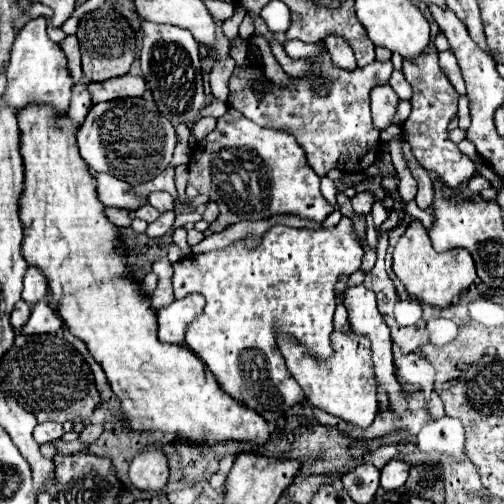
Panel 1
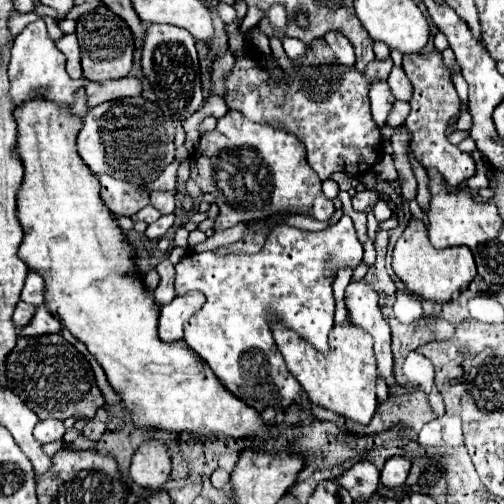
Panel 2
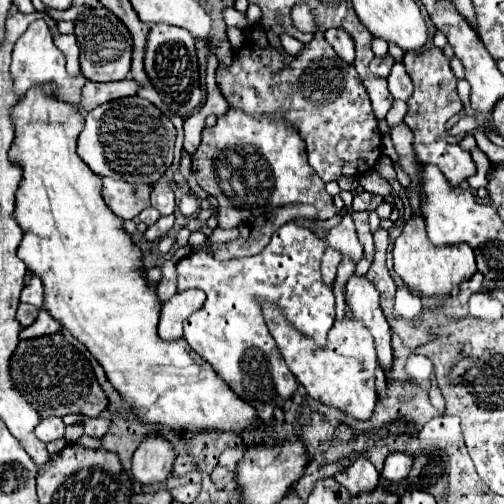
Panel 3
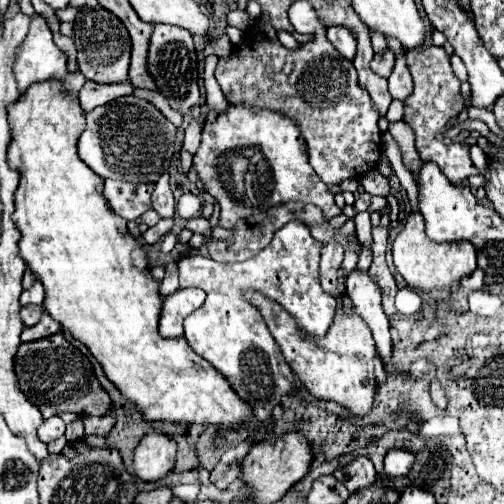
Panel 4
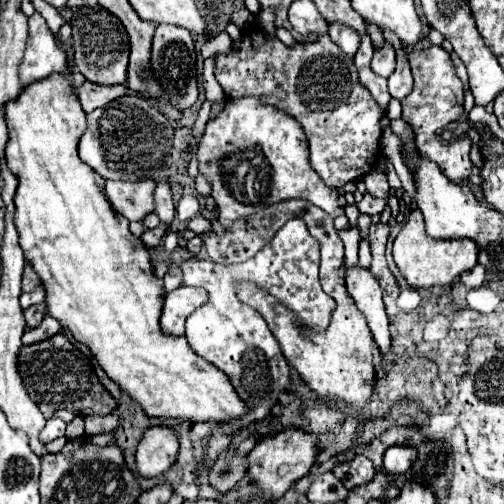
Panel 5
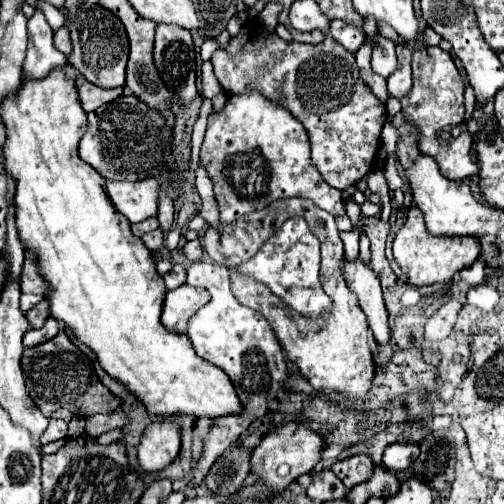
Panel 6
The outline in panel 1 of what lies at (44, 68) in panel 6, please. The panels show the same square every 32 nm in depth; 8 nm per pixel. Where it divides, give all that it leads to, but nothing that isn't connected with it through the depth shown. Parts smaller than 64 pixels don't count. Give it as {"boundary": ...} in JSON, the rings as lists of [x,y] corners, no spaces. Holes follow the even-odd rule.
{"boundary":[[[34,18],[30,20],[16,36],[12,52],[10,52],[10,64],[6,68],[8,76],[8,88],[4,102],[12,106],[14,110],[22,110],[24,106],[36,102],[36,104],[50,104],[58,112],[66,112],[72,96],[72,88],[76,82],[70,78],[66,70],[66,56],[60,50],[56,42],[52,42],[46,34],[46,20]]]}

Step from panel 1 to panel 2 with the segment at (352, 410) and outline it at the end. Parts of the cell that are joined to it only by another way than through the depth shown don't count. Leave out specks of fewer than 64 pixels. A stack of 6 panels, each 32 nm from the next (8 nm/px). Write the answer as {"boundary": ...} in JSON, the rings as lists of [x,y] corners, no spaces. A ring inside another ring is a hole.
{"boundary":[[[268,312],[268,320],[270,320],[272,336],[288,364],[288,370],[300,382],[300,386],[304,388],[308,398],[314,404],[320,404],[332,412],[338,412],[354,422],[368,424],[378,406],[376,360],[374,360],[372,336],[352,322],[334,324],[330,338],[328,338],[330,350],[326,354],[322,354],[322,352],[314,350],[314,346],[308,344],[306,340],[300,340],[300,336],[296,332],[286,328],[274,312]]]}

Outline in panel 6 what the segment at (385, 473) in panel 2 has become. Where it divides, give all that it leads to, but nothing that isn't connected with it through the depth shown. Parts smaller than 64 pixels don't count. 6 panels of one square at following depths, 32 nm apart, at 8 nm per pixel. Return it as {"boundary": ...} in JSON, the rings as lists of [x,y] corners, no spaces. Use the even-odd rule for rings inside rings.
{"boundary":[[[394,442],[384,450],[384,458],[382,464],[392,470],[404,470],[410,466],[410,462],[414,462],[420,454],[420,444],[402,444],[402,442]]]}

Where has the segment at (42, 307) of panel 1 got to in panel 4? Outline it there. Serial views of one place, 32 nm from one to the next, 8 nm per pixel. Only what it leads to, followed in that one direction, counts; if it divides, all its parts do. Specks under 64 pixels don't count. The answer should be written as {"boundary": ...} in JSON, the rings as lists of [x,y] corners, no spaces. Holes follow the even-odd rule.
{"boundary":[[[46,312],[46,314],[42,316],[42,320],[40,320],[36,326],[24,328],[24,332],[22,332],[22,342],[34,342],[34,340],[48,338],[48,336],[56,334],[60,328],[62,328],[62,326]]]}

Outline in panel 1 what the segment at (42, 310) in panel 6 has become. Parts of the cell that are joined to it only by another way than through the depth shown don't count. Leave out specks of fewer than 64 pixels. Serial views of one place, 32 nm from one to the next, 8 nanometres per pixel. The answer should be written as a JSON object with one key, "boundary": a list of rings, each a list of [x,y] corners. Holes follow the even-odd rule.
{"boundary":[[[20,300],[20,302],[16,304],[14,312],[12,312],[12,326],[20,330],[20,328],[26,324],[26,320],[30,318],[30,312],[32,312],[32,304]]]}

